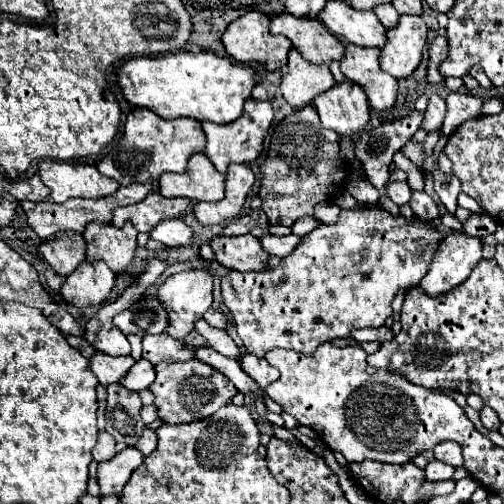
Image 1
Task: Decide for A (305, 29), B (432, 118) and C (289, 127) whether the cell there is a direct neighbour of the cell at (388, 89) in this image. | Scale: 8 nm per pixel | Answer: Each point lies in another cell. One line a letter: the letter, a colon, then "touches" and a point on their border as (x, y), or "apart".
A: touches (343, 53)
B: apart
C: apart

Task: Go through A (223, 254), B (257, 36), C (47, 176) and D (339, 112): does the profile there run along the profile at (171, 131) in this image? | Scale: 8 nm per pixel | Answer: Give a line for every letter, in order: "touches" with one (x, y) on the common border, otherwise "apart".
A: apart
B: apart
C: touches (106, 175)
D: apart

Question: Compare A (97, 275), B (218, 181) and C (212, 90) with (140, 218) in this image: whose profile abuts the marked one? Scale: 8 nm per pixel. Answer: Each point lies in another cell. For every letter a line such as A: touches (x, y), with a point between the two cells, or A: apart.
A: apart
B: touches (173, 197)
C: apart

